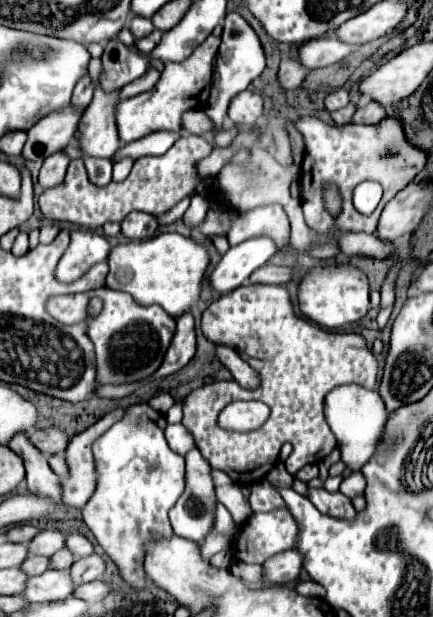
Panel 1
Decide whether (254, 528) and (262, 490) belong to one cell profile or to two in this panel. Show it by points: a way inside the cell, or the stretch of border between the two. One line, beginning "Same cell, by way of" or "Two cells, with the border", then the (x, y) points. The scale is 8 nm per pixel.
Two cells, with the border (253, 513), (266, 513), (279, 509), (288, 509)

